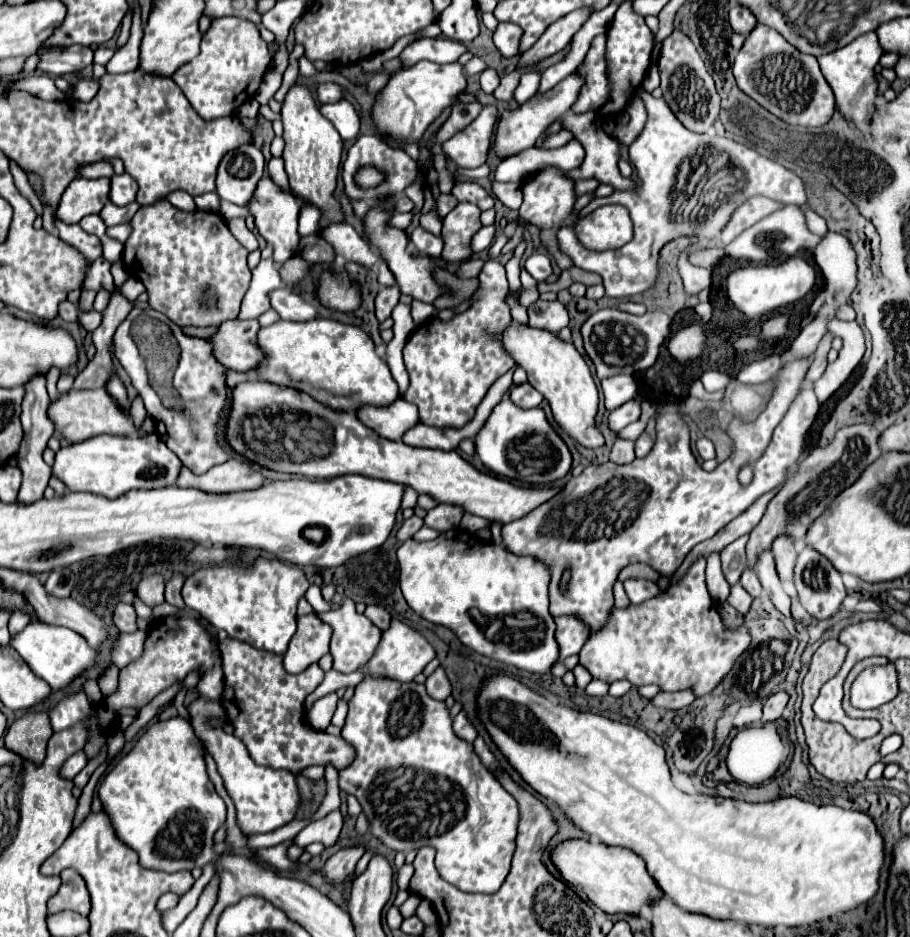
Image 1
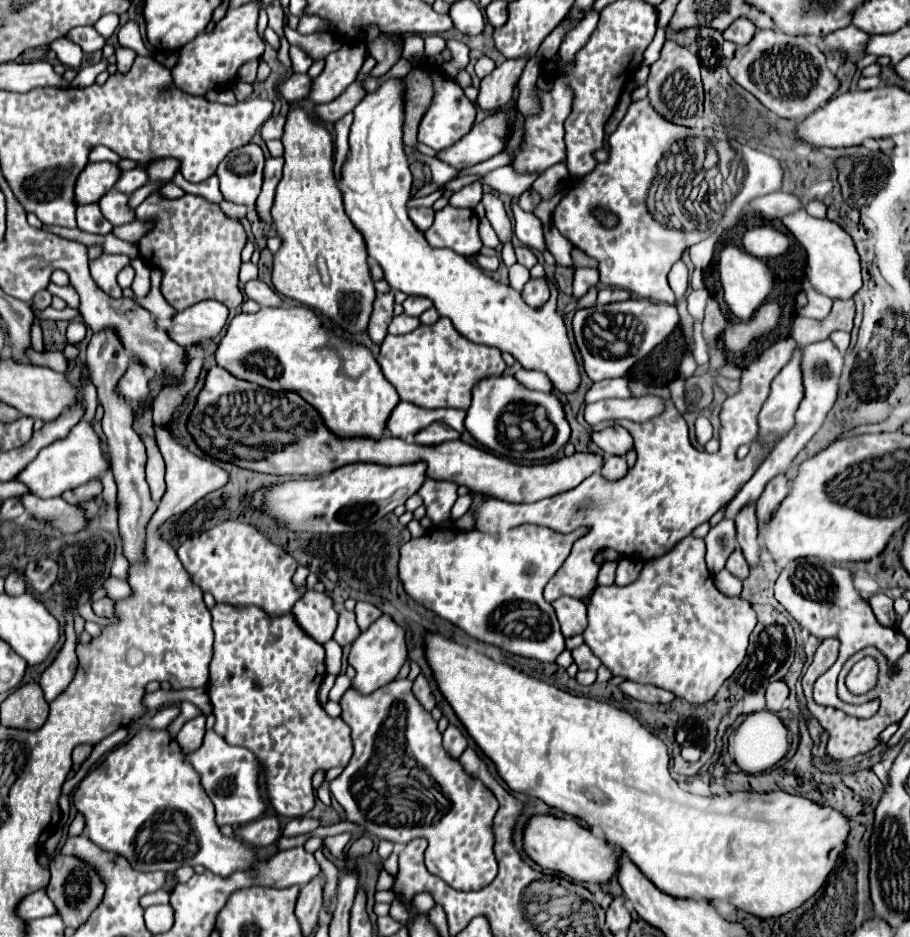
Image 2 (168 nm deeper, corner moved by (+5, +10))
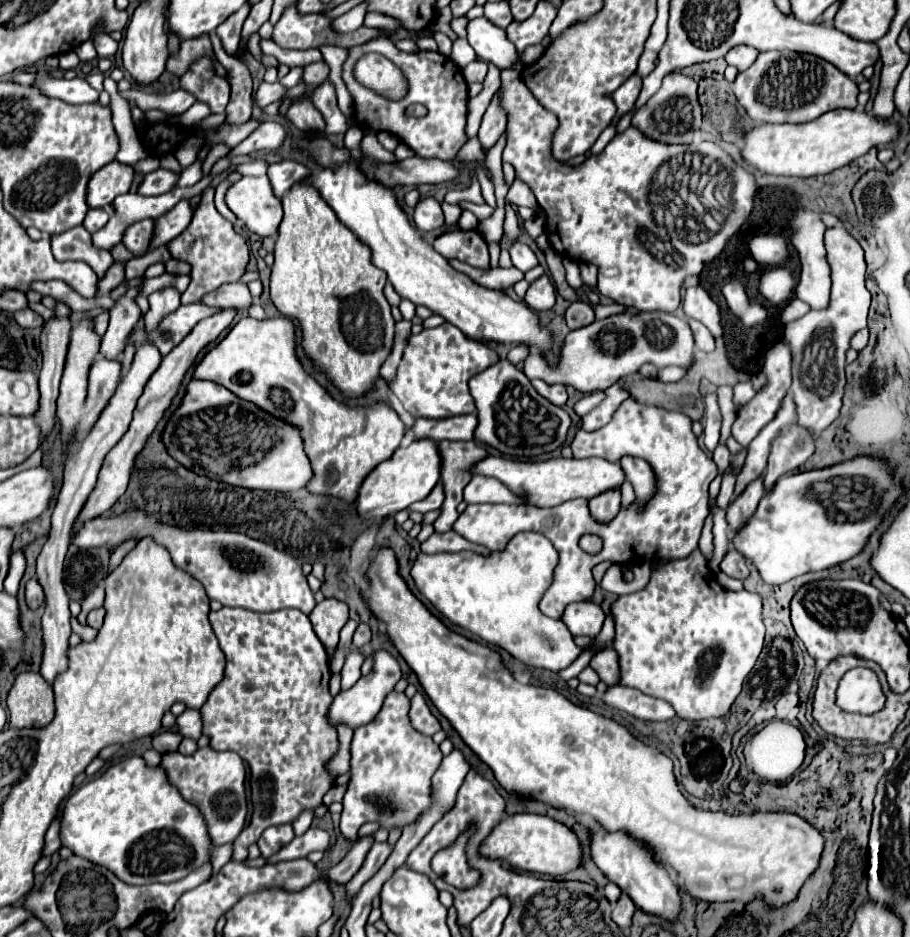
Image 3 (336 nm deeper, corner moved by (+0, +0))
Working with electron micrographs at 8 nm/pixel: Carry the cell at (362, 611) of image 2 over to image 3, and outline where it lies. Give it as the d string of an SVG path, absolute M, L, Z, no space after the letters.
M359 624L357 630L355 630L355 634L353 634L353 646L355 646L355 648L361 648L361 646L365 646L369 640L371 640L371 630L369 630L369 626L367 626L367 624Z

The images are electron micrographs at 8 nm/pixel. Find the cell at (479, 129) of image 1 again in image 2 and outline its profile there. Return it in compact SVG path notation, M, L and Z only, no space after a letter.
M434 74L434 90L436 90L436 96L428 108L428 112L424 114L424 120L420 122L420 130L418 130L418 142L434 148L434 150L446 150L450 146L454 146L462 136L466 136L476 120L476 112L478 112L478 106L474 102L470 102L462 88L444 78L442 74Z

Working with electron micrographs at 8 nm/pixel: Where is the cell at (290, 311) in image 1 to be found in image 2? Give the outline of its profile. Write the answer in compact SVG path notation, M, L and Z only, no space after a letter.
M260 278L248 282L244 286L244 294L248 298L256 300L260 306L282 306L280 294L272 286L268 286L264 280L260 280Z

